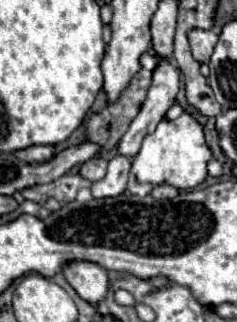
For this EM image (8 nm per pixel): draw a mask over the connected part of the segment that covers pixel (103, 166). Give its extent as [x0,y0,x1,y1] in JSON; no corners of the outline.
[83,156,107,182]

